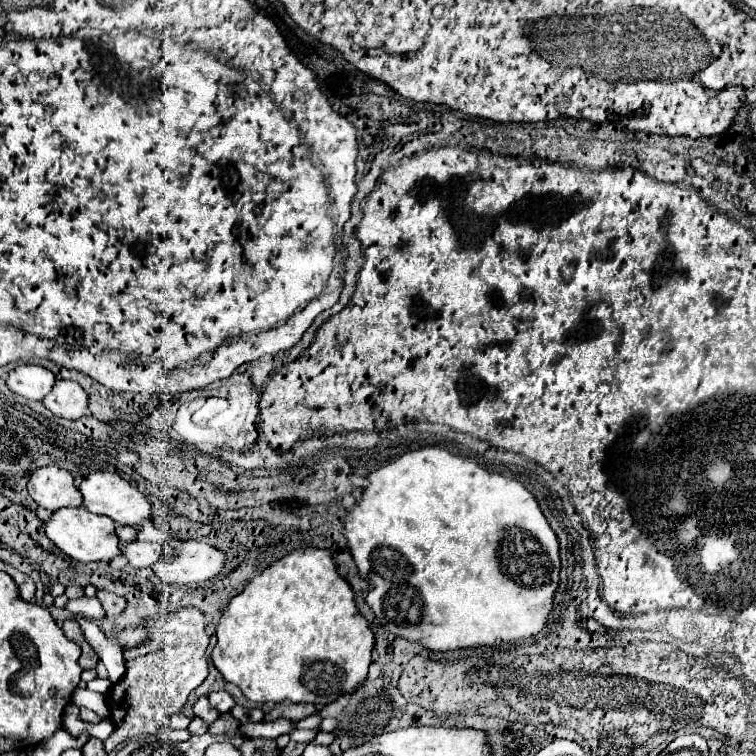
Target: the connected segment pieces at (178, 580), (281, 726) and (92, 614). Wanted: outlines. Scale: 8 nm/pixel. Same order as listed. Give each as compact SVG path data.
M183 540L175 548L171 548L171 558L163 556L159 564L153 566L153 572L167 584L199 584L215 578L225 564L225 554L205 542L199 540Z
M279 718L273 722L239 724L239 732L247 738L277 738L281 734L289 734L291 730L295 730L295 722L287 718Z
M81 596L81 598L75 598L75 600L67 600L65 608L71 614L77 614L77 616L83 616L83 618L89 618L89 620L99 620L99 618L105 616L105 612L103 612L97 598Z

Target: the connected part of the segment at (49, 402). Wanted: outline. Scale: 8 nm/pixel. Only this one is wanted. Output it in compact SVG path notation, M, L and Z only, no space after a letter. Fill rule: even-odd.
M57 380L55 388L41 400L55 416L79 420L87 414L87 392L73 380Z

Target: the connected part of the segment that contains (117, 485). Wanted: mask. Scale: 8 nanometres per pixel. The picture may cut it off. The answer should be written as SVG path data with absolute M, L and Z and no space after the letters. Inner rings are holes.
M91 472L89 476L83 478L79 484L79 492L83 494L83 506L93 512L93 514L103 514L109 516L117 524L127 524L127 526L139 526L145 520L151 520L151 502L147 496L143 496L135 486L131 486L127 480L123 480L119 474L111 472Z

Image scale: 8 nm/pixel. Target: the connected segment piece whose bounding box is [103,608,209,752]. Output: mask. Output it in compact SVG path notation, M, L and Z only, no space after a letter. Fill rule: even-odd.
M183 608L179 610L179 614L167 618L167 646L163 646L155 654L147 654L127 662L125 676L109 690L109 720L117 724L117 730L103 741L107 752L127 740L139 740L159 734L165 722L173 714L181 712L187 696L207 678L207 644L209 636L205 632L205 618L197 608Z

